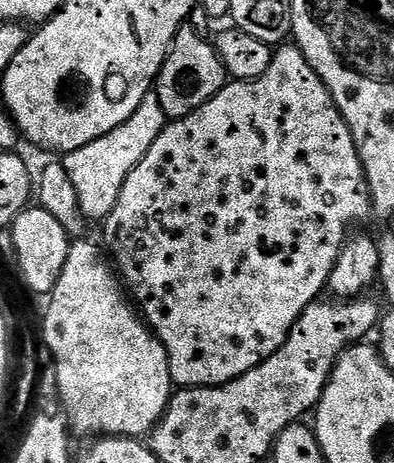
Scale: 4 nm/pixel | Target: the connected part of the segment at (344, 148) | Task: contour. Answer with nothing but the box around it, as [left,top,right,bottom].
[103,44,370,387]

